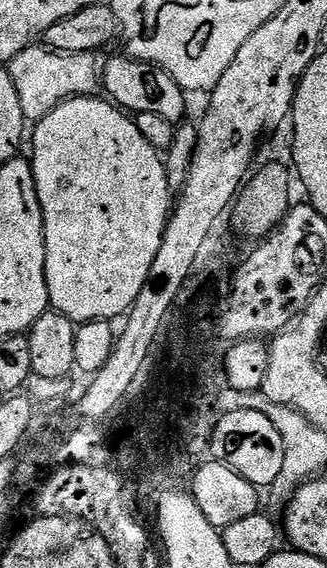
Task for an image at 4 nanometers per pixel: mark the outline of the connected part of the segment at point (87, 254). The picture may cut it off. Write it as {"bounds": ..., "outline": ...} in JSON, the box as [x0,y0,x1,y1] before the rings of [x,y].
{"bounds":[33,95,172,325],"outline":[[[98,95],[89,97],[72,97],[60,103],[44,119],[33,126],[34,129],[34,178],[36,179],[36,195],[40,199],[40,211],[44,223],[44,239],[46,240],[46,286],[50,296],[50,309],[64,315],[78,325],[86,325],[89,321],[113,322],[114,317],[125,318],[136,303],[140,291],[144,291],[144,283],[148,279],[148,271],[152,271],[152,259],[156,259],[156,251],[160,251],[160,243],[164,239],[166,220],[172,208],[172,190],[170,177],[166,173],[163,154],[144,135],[140,135],[140,127],[136,127],[134,117],[119,106]]]}

